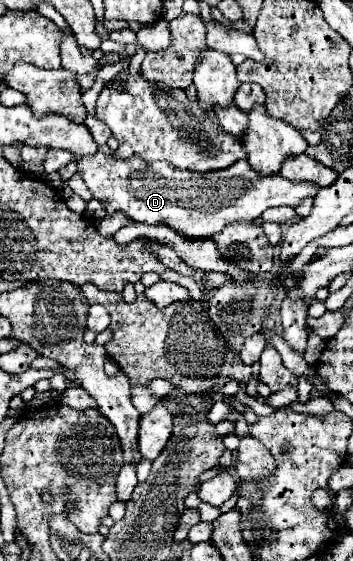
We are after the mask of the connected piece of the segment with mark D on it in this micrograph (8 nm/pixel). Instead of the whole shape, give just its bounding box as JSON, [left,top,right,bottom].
[78,151,318,241]

